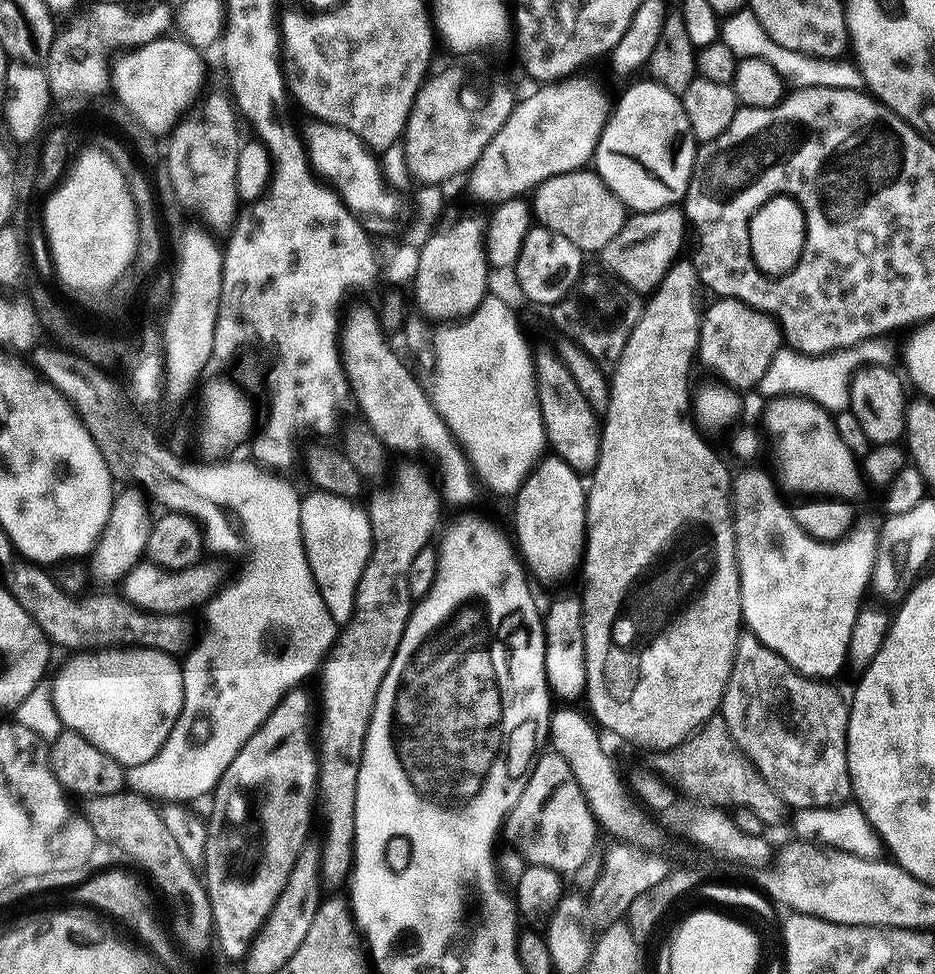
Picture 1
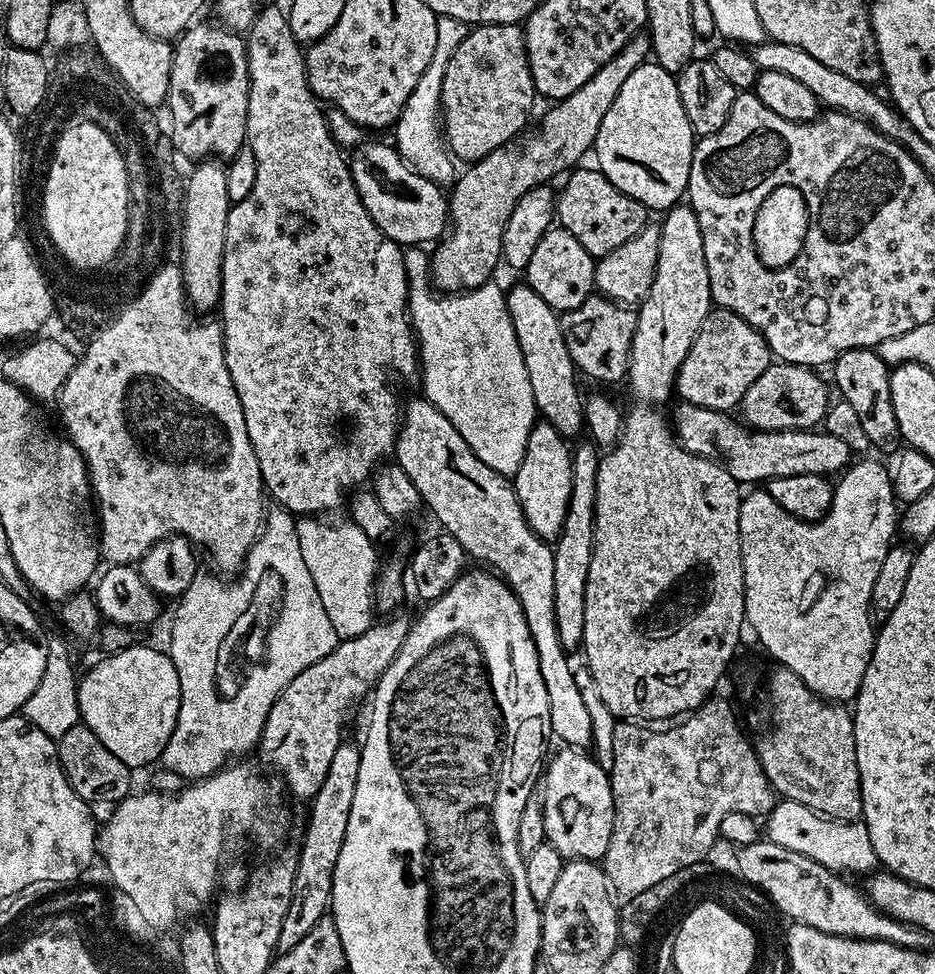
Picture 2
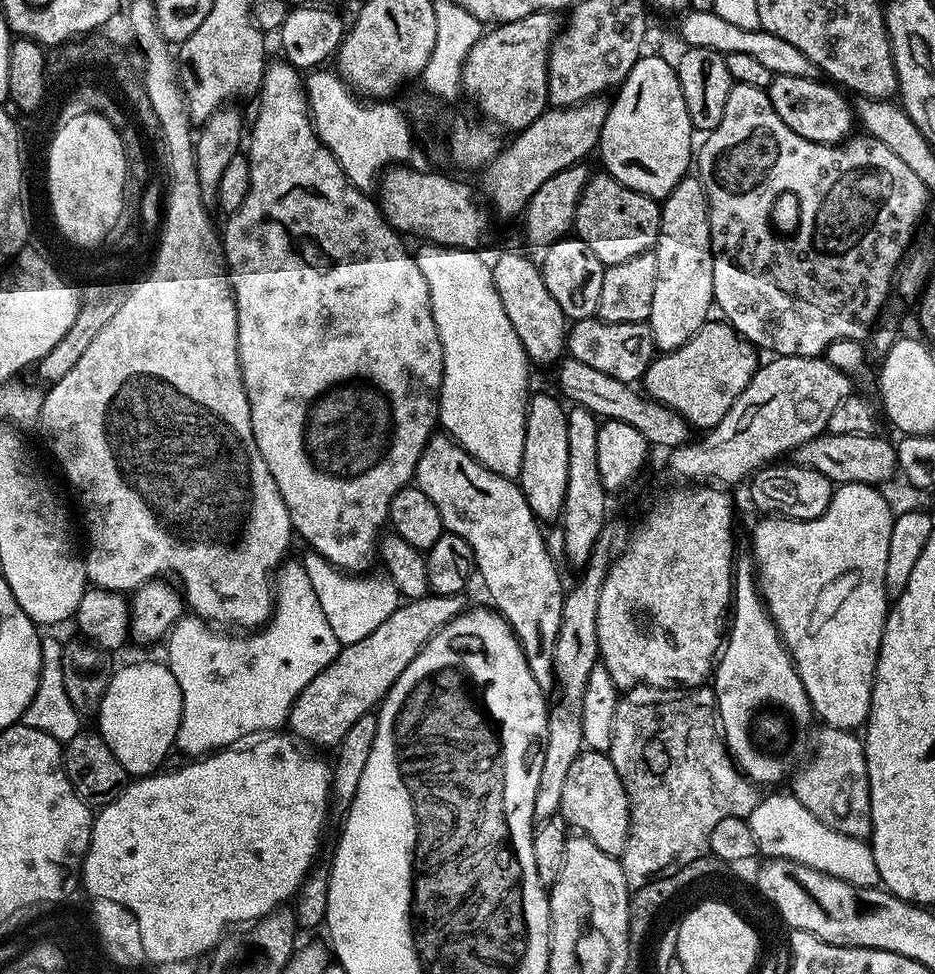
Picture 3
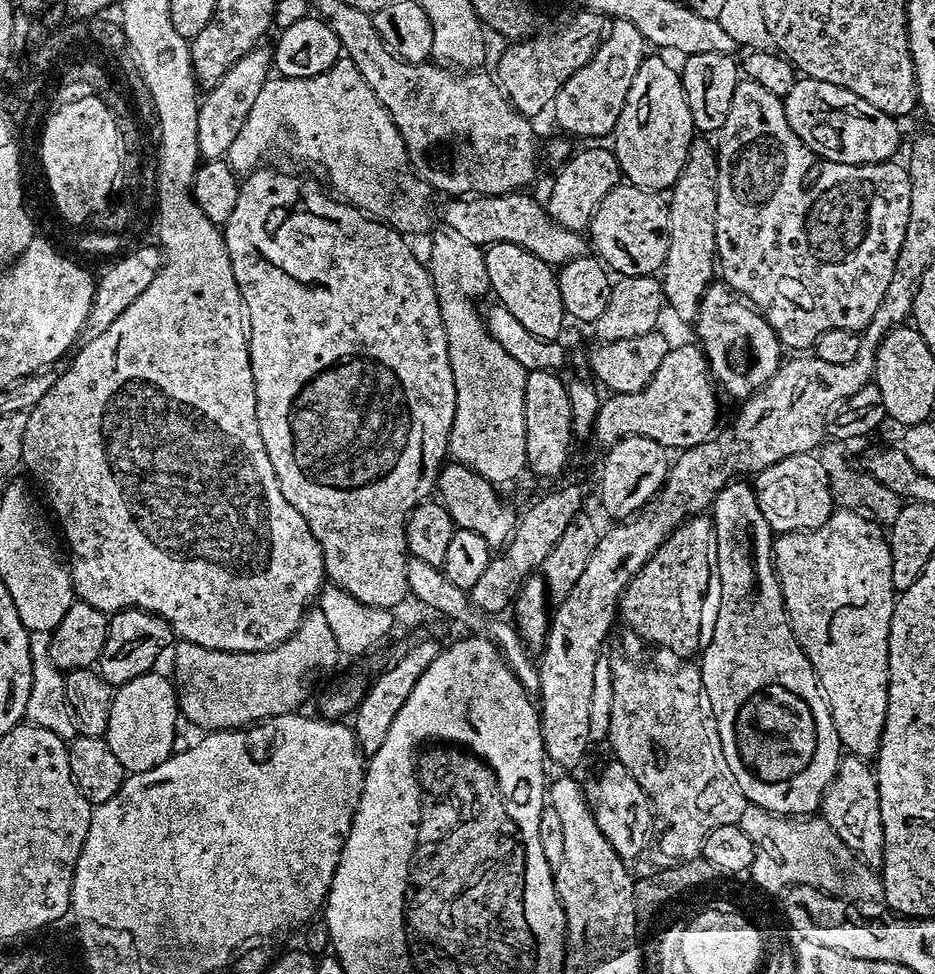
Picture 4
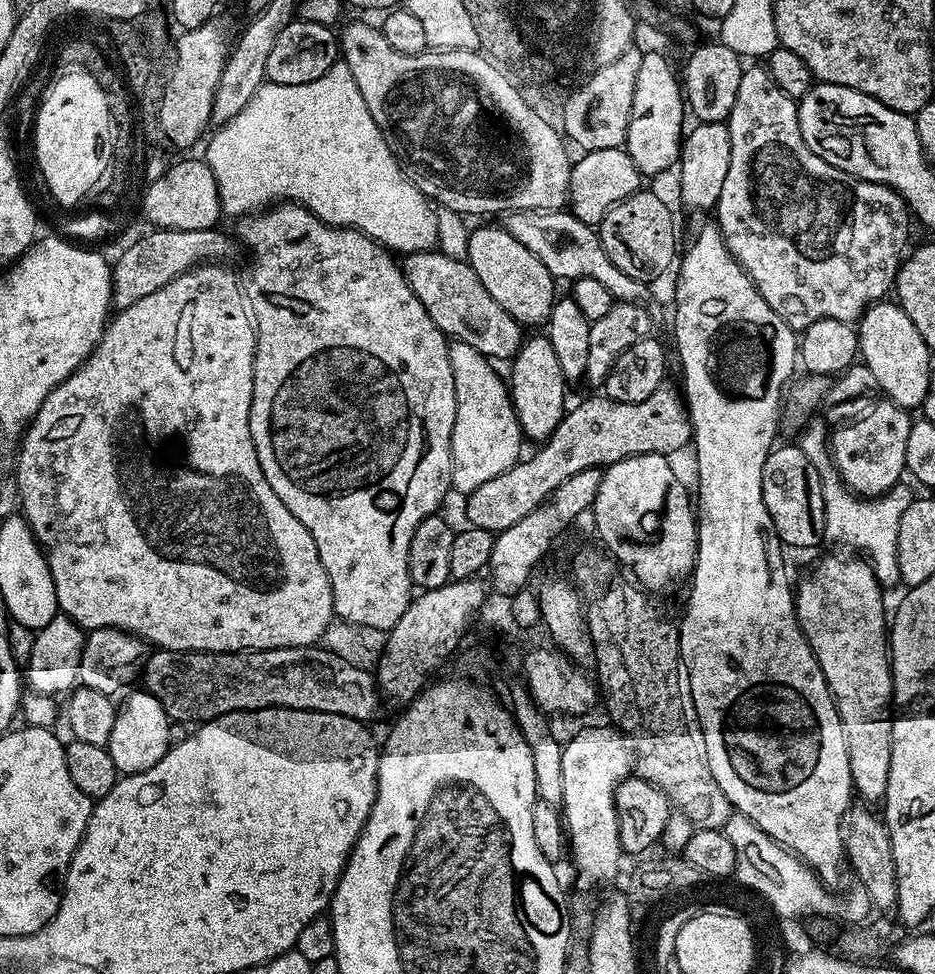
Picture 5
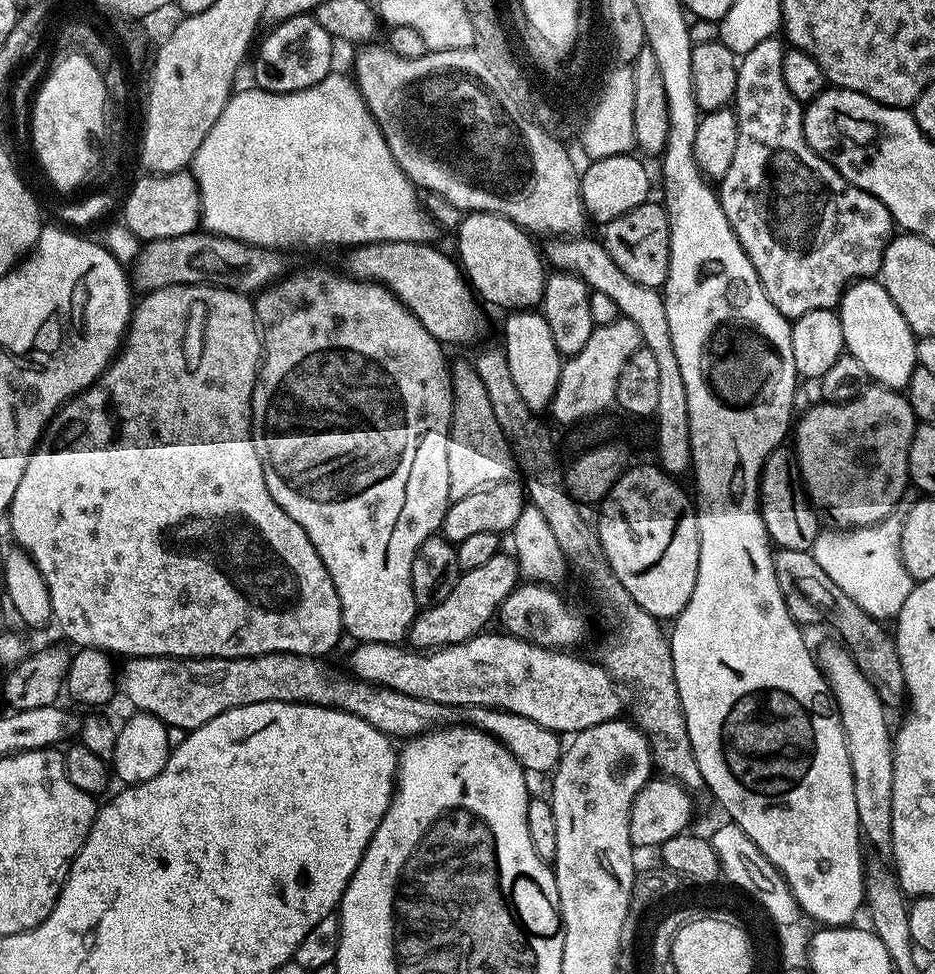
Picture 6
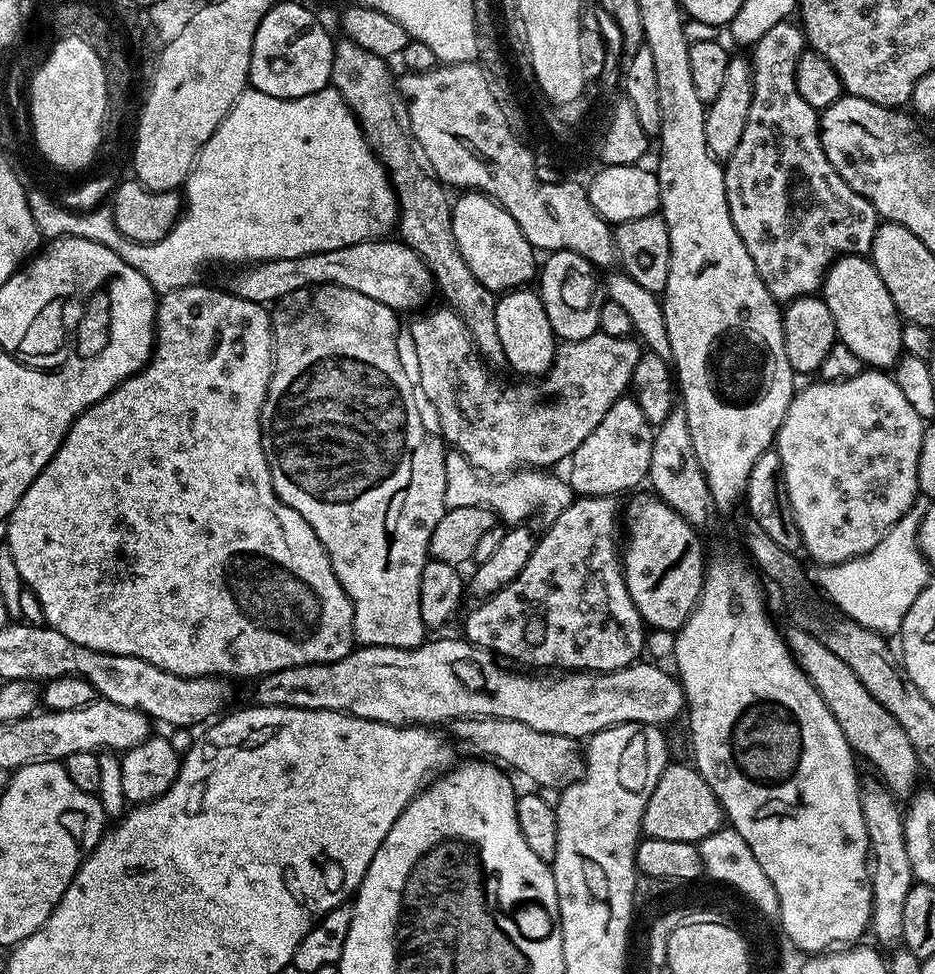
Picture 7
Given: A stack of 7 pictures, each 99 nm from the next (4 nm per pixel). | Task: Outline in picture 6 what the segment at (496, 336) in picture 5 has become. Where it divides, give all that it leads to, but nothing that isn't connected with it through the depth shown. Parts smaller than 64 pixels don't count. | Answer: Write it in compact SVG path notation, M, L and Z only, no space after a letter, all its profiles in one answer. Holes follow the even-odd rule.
M378 242L377 244L361 244L353 247L352 252L344 260L343 271L351 276L353 280L367 280L373 284L381 284L384 288L388 288L404 305L410 310L410 314L414 314L414 318L418 318L418 322L422 322L422 326L426 326L426 330L430 330L430 334L435 340L440 341L441 345L449 346L448 344L468 344L471 340L476 340L484 332L484 312L481 301L478 299L475 292L472 291L472 285L462 275L459 265L444 253L439 252L431 243L416 243L416 242Z

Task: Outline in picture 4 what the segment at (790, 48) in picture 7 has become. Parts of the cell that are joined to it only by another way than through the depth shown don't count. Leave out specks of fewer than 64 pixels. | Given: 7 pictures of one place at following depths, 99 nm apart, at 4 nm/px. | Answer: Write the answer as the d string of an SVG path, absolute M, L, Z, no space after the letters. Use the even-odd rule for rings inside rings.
M747 78L737 79L734 98L730 102L730 114L726 114L726 122L720 128L715 141L716 150L716 251L718 276L737 297L743 298L755 308L764 321L776 332L781 345L785 349L808 350L816 343L816 339L826 330L850 330L863 333L864 327L874 318L874 310L878 310L878 302L882 302L882 294L886 294L886 286L890 283L890 274L894 274L894 262L898 258L898 250L902 250L902 234L906 234L906 218L910 218L910 178L908 169L903 163L885 162L882 164L829 164L818 162L818 157L808 149L794 134L790 122L782 107L781 97L770 94L766 86L758 86L758 82Z

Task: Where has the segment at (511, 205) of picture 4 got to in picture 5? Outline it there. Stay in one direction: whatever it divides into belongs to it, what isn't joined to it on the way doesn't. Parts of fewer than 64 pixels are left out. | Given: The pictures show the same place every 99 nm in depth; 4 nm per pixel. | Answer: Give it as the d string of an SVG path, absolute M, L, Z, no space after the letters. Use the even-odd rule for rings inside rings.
M522 210L521 212L509 212L503 217L502 227L506 229L546 270L550 270L553 278L571 282L578 278L594 278L610 290L613 301L630 302L638 304L647 301L649 285L638 278L630 278L630 274L622 274L614 262L606 254L606 250L600 241L599 231L593 225L582 222L571 211L557 210L555 212L543 212L542 210Z

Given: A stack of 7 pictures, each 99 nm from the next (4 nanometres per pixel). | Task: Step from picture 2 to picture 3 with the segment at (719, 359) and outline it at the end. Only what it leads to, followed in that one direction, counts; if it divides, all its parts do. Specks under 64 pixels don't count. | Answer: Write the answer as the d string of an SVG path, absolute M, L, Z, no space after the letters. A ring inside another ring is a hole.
M720 318L709 319L694 333L682 346L678 346L672 352L665 352L657 355L653 359L652 365L644 371L642 388L651 399L659 404L665 404L670 410L674 410L688 423L693 429L707 430L713 428L738 402L738 394L750 386L750 378L758 367L757 349L749 344L744 337L732 329L732 325Z

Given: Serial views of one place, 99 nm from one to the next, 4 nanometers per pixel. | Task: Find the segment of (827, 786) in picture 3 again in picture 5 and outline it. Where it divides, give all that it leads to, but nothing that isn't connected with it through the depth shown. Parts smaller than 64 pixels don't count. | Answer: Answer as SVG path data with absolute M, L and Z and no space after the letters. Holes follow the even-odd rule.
M853 803L846 810L844 820L840 824L842 838L844 839L844 855L847 863L856 871L859 887L870 894L873 909L895 909L898 898L898 882L894 870L894 854L892 843L888 837L888 825L883 823L879 815L874 816L863 803Z

